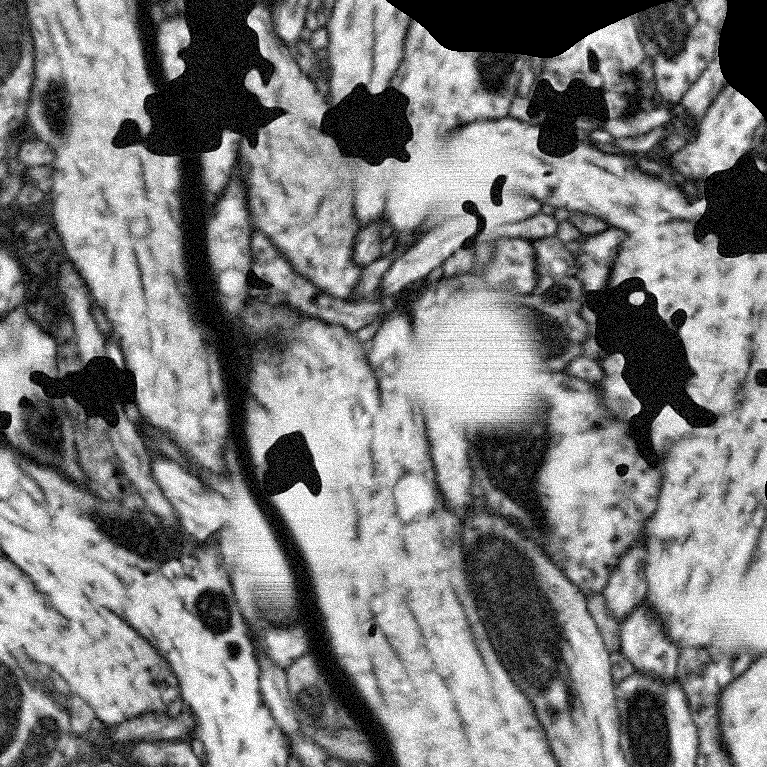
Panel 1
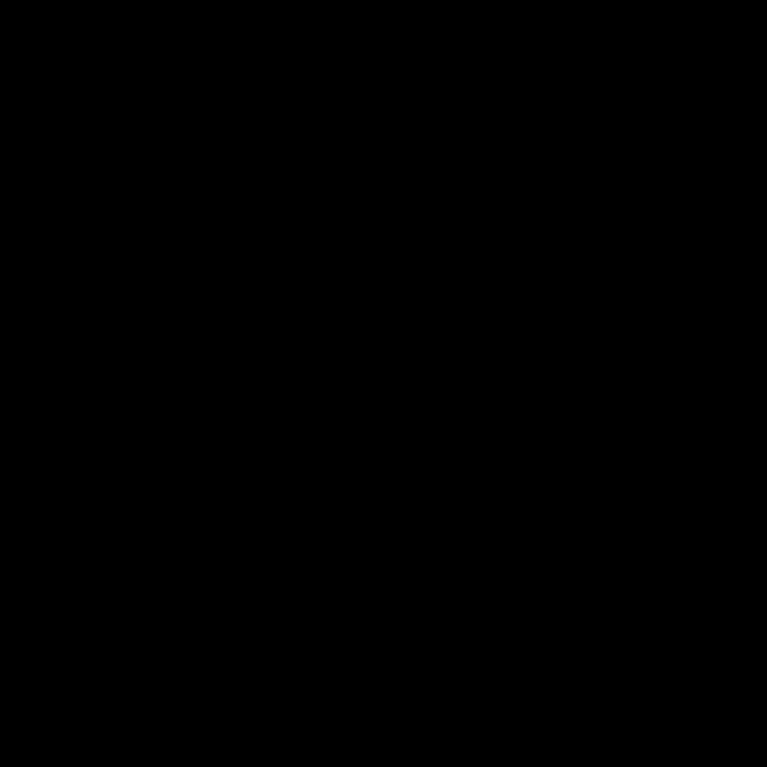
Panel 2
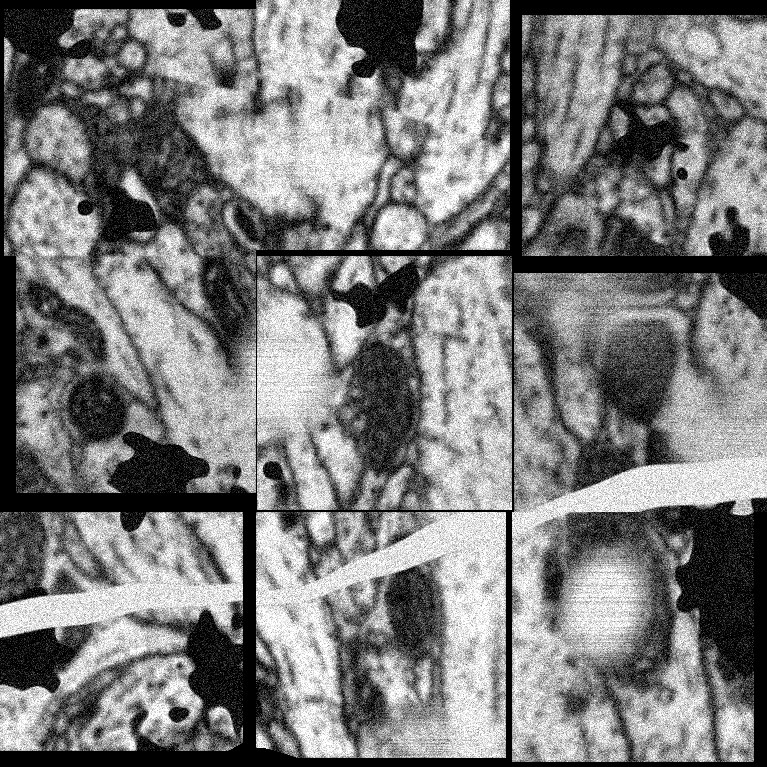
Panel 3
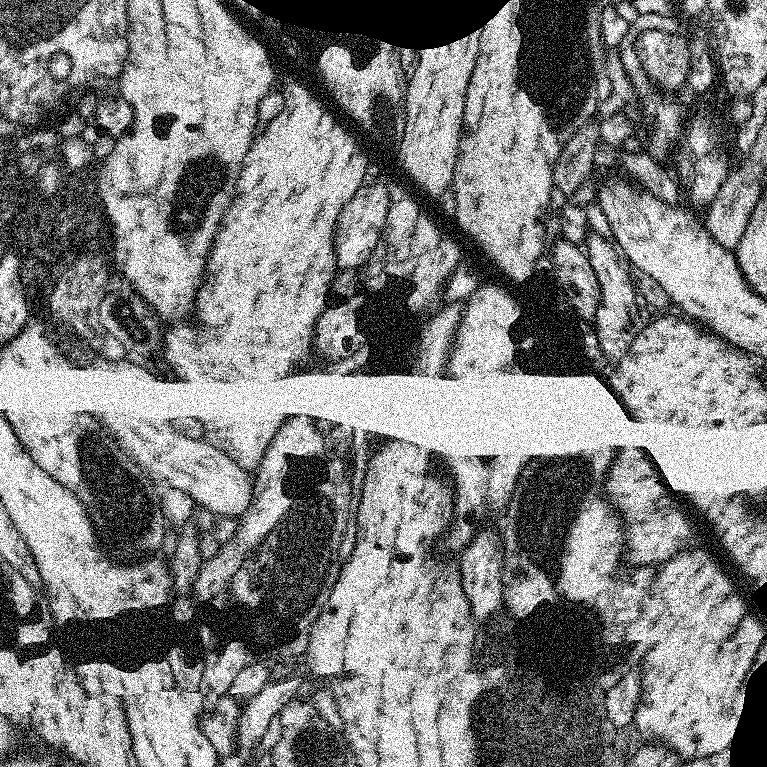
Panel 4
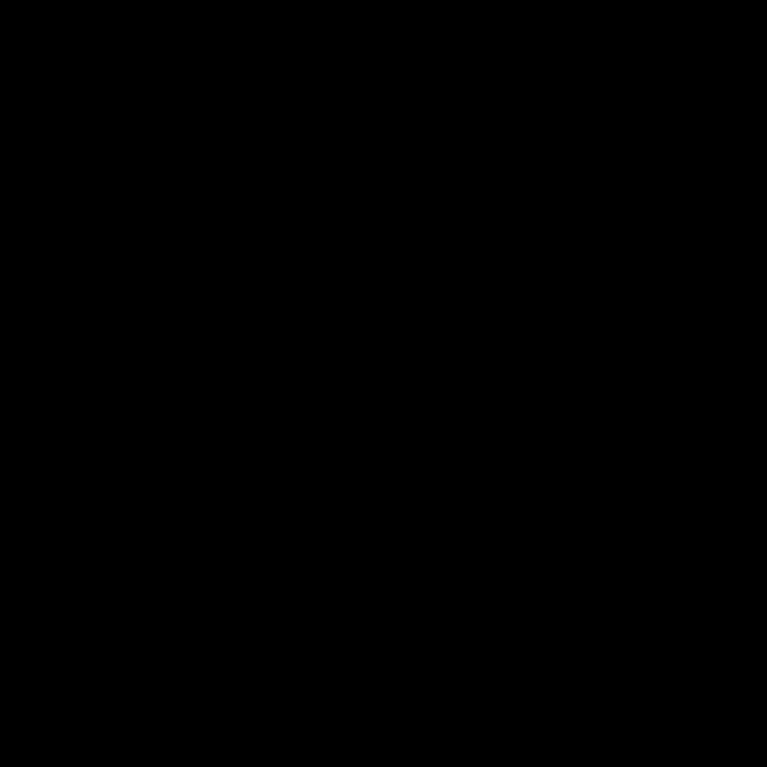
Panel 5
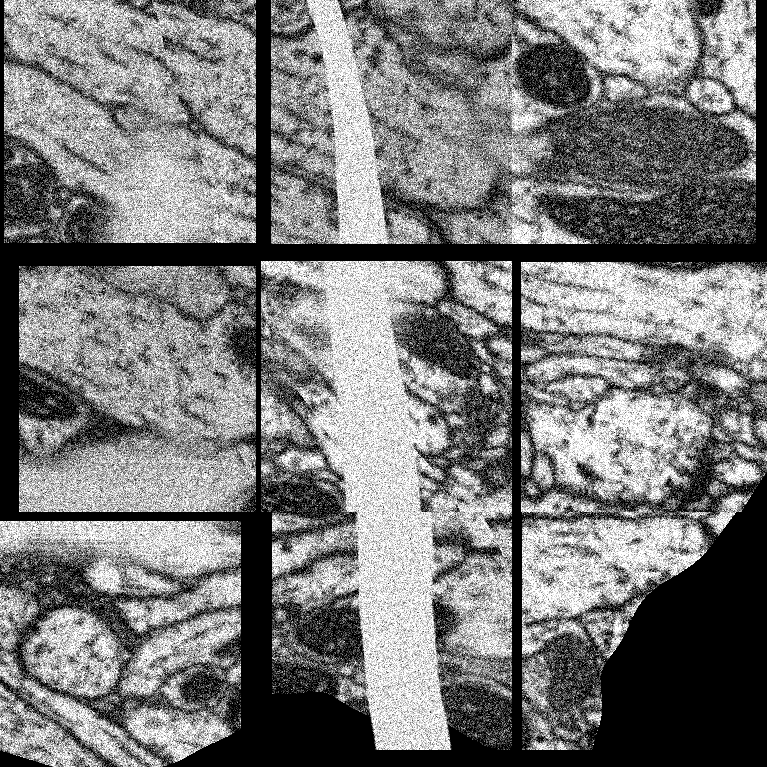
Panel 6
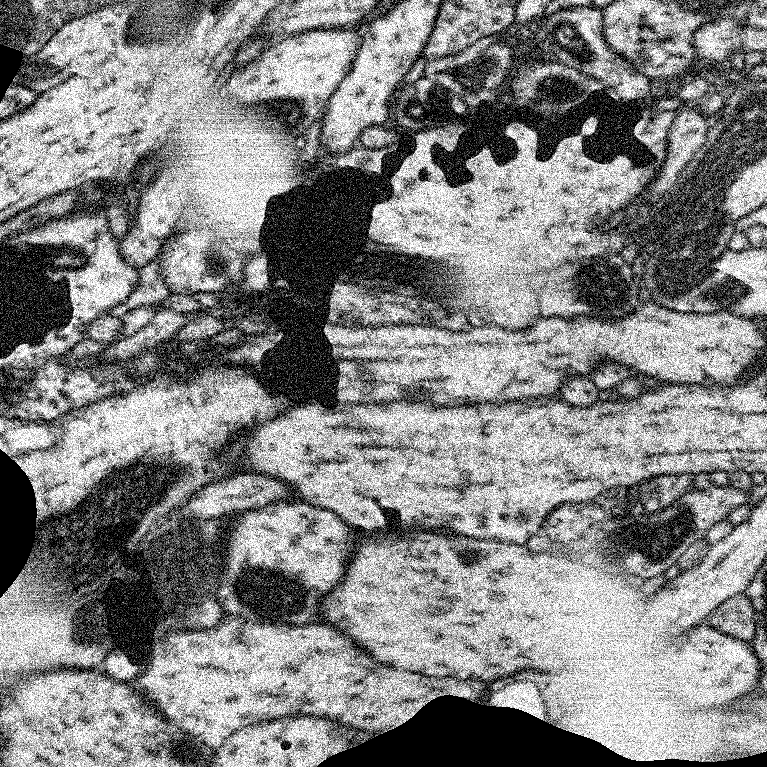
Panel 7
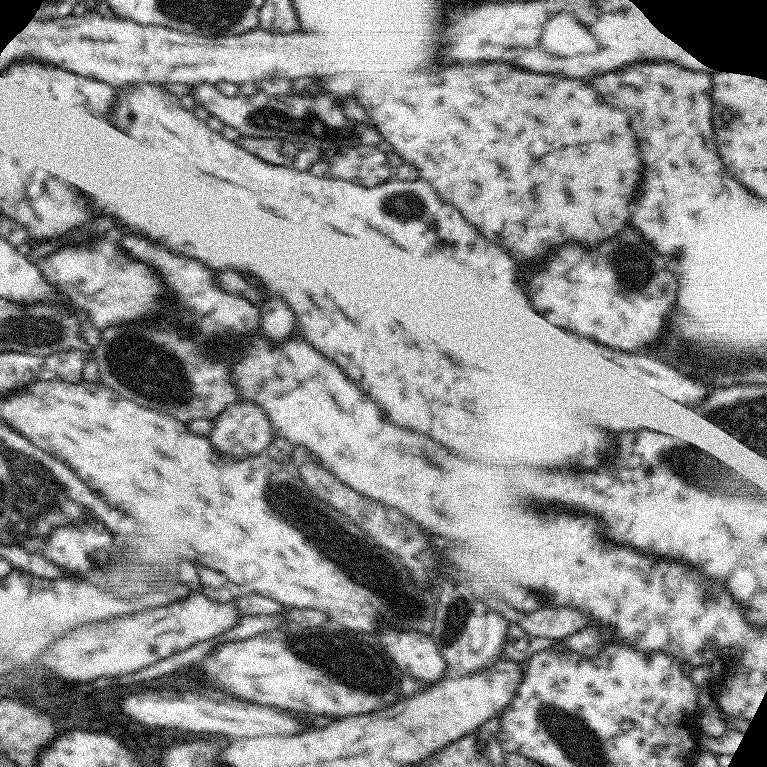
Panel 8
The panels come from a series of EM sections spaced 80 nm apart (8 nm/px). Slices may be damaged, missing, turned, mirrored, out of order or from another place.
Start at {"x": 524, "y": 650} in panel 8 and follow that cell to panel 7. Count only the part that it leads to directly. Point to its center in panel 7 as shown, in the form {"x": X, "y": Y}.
{"x": 149, "y": 290}

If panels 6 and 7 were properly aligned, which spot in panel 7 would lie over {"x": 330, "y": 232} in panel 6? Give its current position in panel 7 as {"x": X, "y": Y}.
{"x": 389, "y": 367}

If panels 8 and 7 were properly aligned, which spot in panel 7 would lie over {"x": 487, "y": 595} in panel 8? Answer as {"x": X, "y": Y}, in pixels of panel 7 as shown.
{"x": 202, "y": 303}

